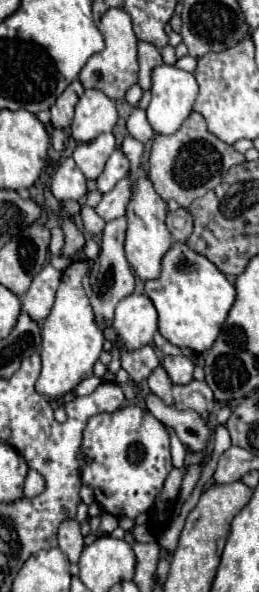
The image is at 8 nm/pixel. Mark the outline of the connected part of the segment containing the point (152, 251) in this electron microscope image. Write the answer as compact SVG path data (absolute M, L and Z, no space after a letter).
M126 136L122 142L122 150L126 152L128 160L130 160L130 176L134 178L134 194L132 200L126 208L126 218L128 218L128 232L126 232L126 258L130 262L130 266L134 268L136 276L142 282L148 280L156 280L160 278L162 272L162 258L164 254L172 248L174 238L170 236L164 220L166 220L166 202L154 192L154 186L150 184L150 180L146 178L144 170L142 170L142 152L144 152L144 144L132 136Z

